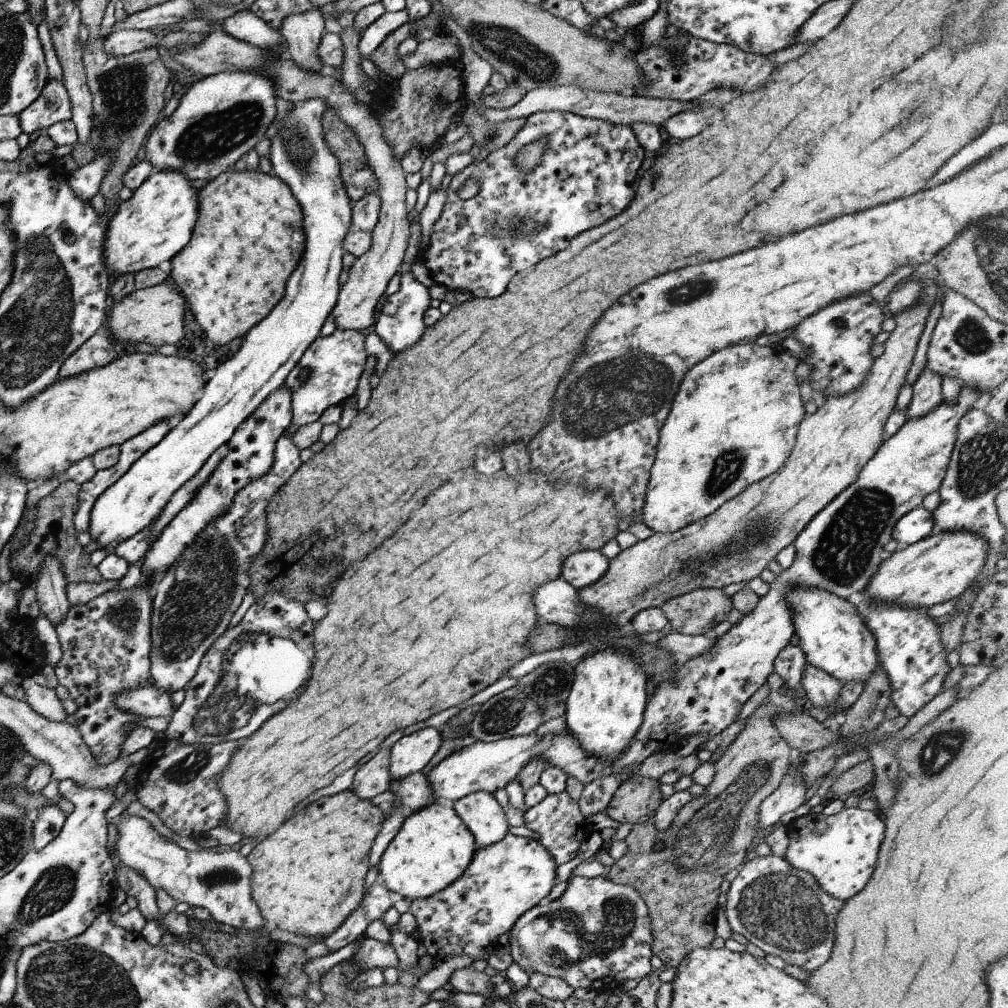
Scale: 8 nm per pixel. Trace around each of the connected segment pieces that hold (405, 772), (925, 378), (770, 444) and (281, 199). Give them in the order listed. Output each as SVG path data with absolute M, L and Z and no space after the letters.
M426 726L400 737L390 748L390 778L397 780L419 771L424 772L441 741L437 730Z
M925 366L922 368L911 385L912 397L905 409L907 419L928 413L942 401L940 377L936 372Z
M741 343L712 352L707 358L700 360L685 372L670 404L670 411L658 434L656 453L650 468L647 492L642 508L642 522L645 526L659 534L676 532L686 524L711 514L718 506L743 492L749 485L773 474L778 468L781 468L782 464L785 464L786 458L790 455L795 444L798 424L804 417L803 403L799 399L798 385L793 377L793 369L797 364L798 360L789 356L780 346L758 346L755 343Z
M229 168L215 178L208 180L204 186L198 189L197 214L191 238L185 243L185 246L181 247L181 250L177 251L177 254L174 254L168 260L170 264L169 277L175 289L184 298L186 308L192 312L194 319L198 322L205 336L214 344L224 345L233 340L233 338L243 337L252 326L255 326L262 318L265 318L271 308L281 300L283 284L285 284L287 276L292 273L304 249L305 235L302 225L302 212L289 187L279 177L273 174L262 173L259 170L235 171L233 168Z

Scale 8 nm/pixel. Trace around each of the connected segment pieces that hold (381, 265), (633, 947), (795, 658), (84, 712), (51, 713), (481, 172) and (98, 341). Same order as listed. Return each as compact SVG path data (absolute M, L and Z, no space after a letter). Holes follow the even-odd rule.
M217 29L211 31L193 47L172 49L168 53L179 64L182 64L185 70L198 72L204 77L223 71L264 75L272 81L272 91L276 97L282 98L285 102L321 99L326 104L326 109L334 110L336 115L353 131L362 146L368 167L376 178L378 187L375 191L380 198L380 209L377 222L370 232L372 238L370 247L365 254L354 259L352 265L345 272L331 313L334 326L340 331L365 330L367 326L374 324L377 315L375 305L377 300L383 296L383 291L391 276L398 272L409 235L409 222L407 221L407 210L405 210L407 208L405 206L405 192L407 192L405 173L394 150L388 145L388 142L385 142L384 130L378 121L381 120L380 117L372 111L370 105L360 103L353 93L342 85L337 74L330 71L320 73L302 69L286 55L278 55L273 51L260 49Z
M606 875L601 877L585 878L583 876L573 876L567 880L565 890L558 898L548 903L546 906L535 905L529 910L522 912L517 920L512 924L508 932L508 943L512 962L515 962L525 974L528 976L533 973L539 973L549 977L560 978L565 984L568 984L573 990L575 988L583 988L583 990L600 990L603 988L606 992L613 991L617 986L621 986L625 980L638 981L640 978L647 976L653 972L653 968L649 965L649 958L652 952L650 951L650 942L652 939L650 916L648 915L648 908L641 898L641 895L635 888L629 885L616 885L611 882Z
M789 643L774 658L774 672L783 680L783 687L790 690L792 694L800 684L800 674L805 664L806 660L801 647Z
M150 577L140 585L127 590L107 591L82 605L70 606L54 628L60 644L61 658L54 668L57 682L67 689L68 697L77 703L74 712L79 718L77 728L83 742L89 747L98 763L106 765L119 756L119 744L128 733L121 733L125 722L135 722L140 717L130 715L113 704L114 696L121 691L150 684L149 647L151 602L148 592L155 578Z
M31 676L23 677L19 683L24 692L23 701L36 713L54 723L64 722L67 714L54 689L37 684Z
M539 111L531 113L523 123L523 126L513 135L513 138L497 150L490 151L489 154L479 161L468 164L463 170L454 174L446 188L446 199L439 218L435 220L433 226L431 226L431 232L427 241L427 246L422 252L420 262L426 268L430 278L433 279L434 284L444 286L447 291L465 291L470 292L473 297L477 298L493 298L503 294L503 291L507 288L510 278L520 272L520 270L529 268L533 264L537 264L540 260L557 254L560 250L563 250L569 241L580 232L592 229L614 216L621 214L621 210L625 210L625 206L629 206L629 202L633 200L635 190L633 190L633 180L637 176L637 170L643 162L643 151L641 145L637 142L636 136L633 134L632 128L627 125L616 125L606 120L592 119L589 117L582 117L574 115L565 111ZM533 141L546 141L546 147L543 154L539 159L539 162L532 168L526 171L519 170L519 167L514 163L514 156L525 146ZM468 178L475 178L480 180L479 190L475 196L467 200L459 199L457 196L457 188L460 184L463 184Z
M101 330L101 332L90 336L61 363L58 378L66 379L111 363L116 349L112 338Z

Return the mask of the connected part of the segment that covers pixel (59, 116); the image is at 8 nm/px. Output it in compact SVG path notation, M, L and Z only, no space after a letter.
M47 80L42 86L41 94L16 115L20 132L28 134L33 130L43 130L59 122L71 118L70 100L63 83Z

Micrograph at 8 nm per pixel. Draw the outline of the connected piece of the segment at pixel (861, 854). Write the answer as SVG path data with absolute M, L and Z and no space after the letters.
M845 808L834 815L822 813L795 817L784 827L788 838L786 861L793 867L813 875L820 889L837 900L857 894L869 880L879 844L883 840L883 820L879 811Z

